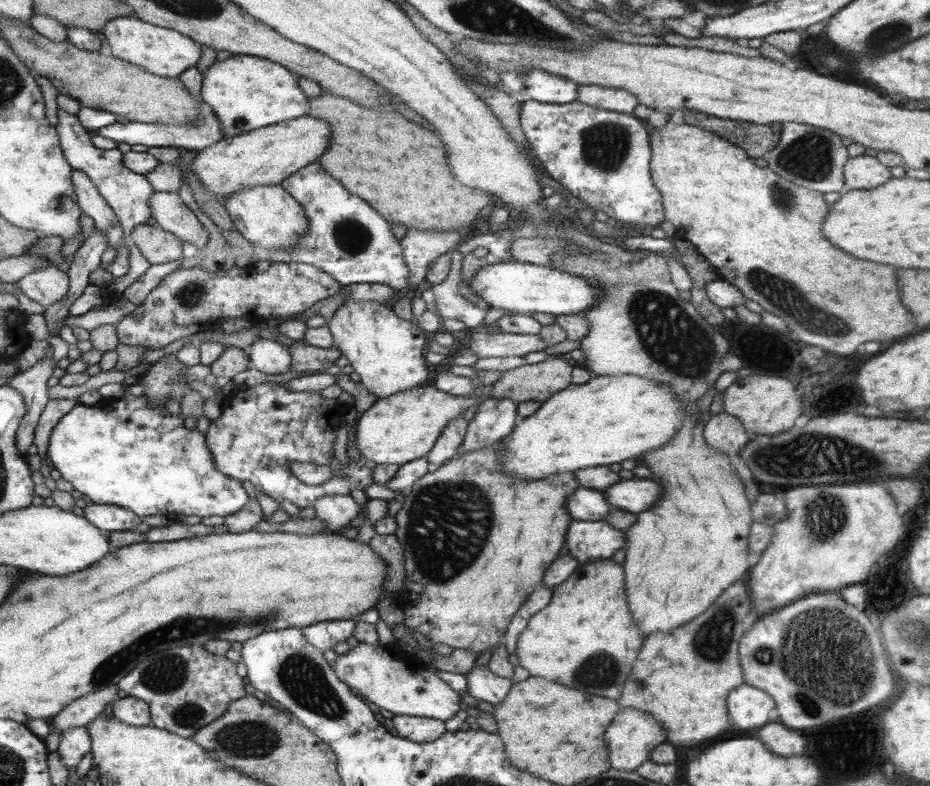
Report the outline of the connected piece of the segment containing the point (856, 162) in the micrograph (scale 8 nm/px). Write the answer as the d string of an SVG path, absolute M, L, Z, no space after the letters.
M875 156L849 158L844 165L845 183L850 189L856 190L876 188L892 178L890 170L889 166L882 164Z

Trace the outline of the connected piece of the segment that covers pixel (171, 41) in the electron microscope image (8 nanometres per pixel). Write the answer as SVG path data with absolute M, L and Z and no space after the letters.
M136 16L115 18L108 22L102 34L110 45L113 57L138 65L161 77L180 78L190 67L196 67L200 58L201 44L196 40L180 31L144 22Z

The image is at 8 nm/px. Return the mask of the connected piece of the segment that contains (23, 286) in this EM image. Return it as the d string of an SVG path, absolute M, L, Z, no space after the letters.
M46 265L24 275L15 282L17 287L42 308L60 302L69 289L69 276L54 265Z

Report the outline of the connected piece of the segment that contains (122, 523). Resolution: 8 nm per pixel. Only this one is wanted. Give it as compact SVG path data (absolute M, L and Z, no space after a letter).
M88 504L83 509L83 518L106 532L136 530L142 523L141 516L122 506L110 504Z

